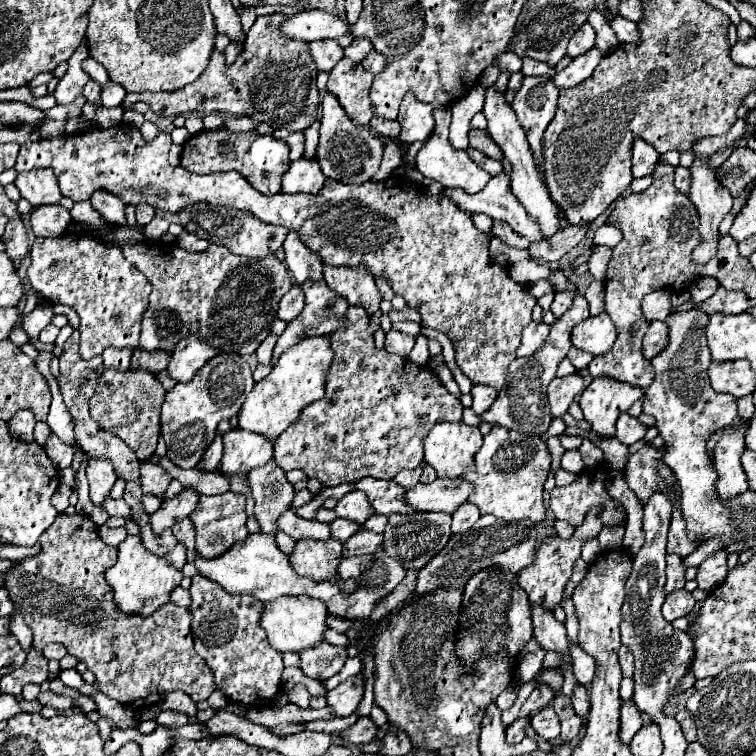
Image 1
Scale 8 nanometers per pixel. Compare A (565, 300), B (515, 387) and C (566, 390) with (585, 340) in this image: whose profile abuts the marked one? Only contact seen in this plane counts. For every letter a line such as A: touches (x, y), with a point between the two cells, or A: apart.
A: apart
B: touches (573, 328)
C: apart

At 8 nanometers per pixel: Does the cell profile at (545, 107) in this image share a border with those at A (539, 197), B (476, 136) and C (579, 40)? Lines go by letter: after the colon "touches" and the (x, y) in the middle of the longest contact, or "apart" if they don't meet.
A: touches (526, 138)
B: apart
C: apart

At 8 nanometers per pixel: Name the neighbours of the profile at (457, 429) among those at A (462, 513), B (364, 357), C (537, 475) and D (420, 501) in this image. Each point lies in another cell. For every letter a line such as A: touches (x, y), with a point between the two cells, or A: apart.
A: apart
B: touches (431, 429)
C: touches (473, 458)
D: touches (448, 477)

